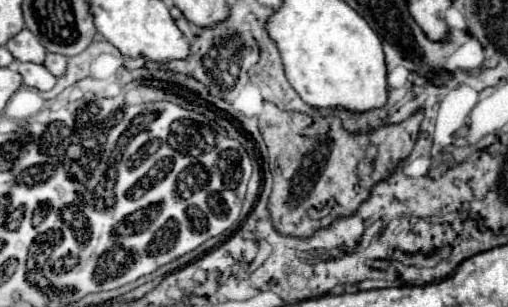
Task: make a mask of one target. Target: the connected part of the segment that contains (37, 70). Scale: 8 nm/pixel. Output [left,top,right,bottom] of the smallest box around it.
[18,63,56,91]

